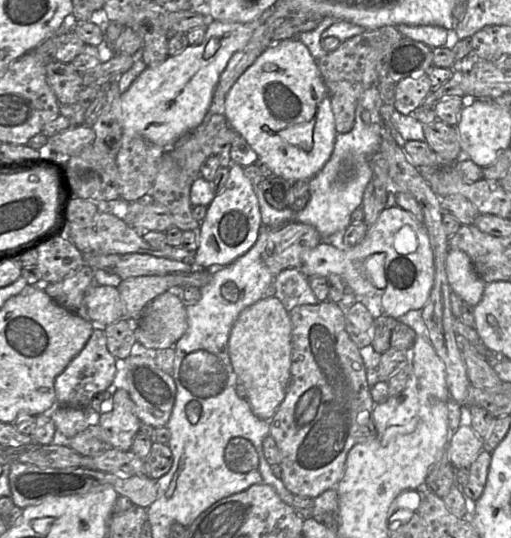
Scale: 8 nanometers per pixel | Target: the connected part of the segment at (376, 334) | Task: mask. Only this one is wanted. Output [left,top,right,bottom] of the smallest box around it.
[371,315,417,354]

